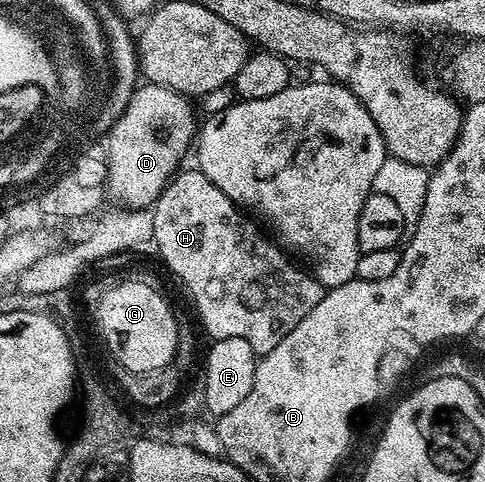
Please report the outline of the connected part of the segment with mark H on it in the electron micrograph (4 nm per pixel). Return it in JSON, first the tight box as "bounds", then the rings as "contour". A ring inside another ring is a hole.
{"bounds":[152,168,325,355],"contour":[[[198,168],[186,169],[176,172],[155,200],[152,208],[154,248],[159,249],[160,259],[191,292],[208,338],[245,339],[257,355],[273,351],[273,347],[277,347],[277,343],[281,343],[281,339],[321,303],[325,290],[306,268],[298,269],[274,240],[271,242],[253,222],[246,221],[240,206],[228,199],[221,187],[213,184]]]}

